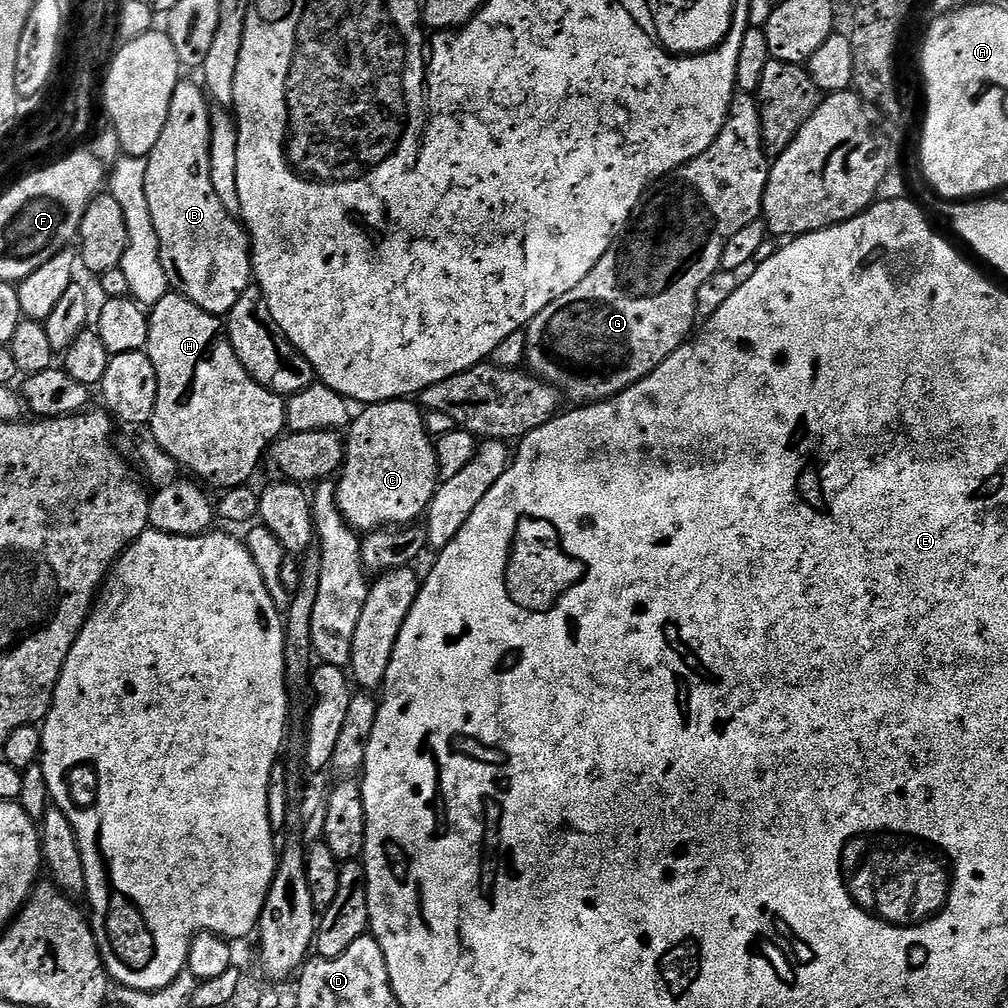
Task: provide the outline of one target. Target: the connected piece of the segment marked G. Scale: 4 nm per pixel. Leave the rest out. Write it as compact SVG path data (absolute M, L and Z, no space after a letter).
M737 94L733 96L732 105L728 111L728 120L722 126L716 141L705 152L698 154L698 158L686 162L681 168L675 168L670 175L660 177L659 180L653 183L652 187L647 188L644 191L644 196L638 202L638 206L632 212L628 227L624 229L622 235L612 245L612 249L600 259L598 266L594 266L594 270L590 270L590 274L586 274L586 278L582 278L582 282L578 282L578 286L574 286L574 290L566 290L566 294L562 294L562 298L554 298L554 302L550 302L550 306L543 308L526 325L528 333L526 364L533 373L543 373L544 364L550 363L553 356L554 359L561 360L566 367L573 368L580 376L559 376L556 372L548 372L543 373L542 379L560 389L567 399L569 396L573 400L571 402L573 405L599 404L601 400L611 400L612 397L617 396L620 392L625 392L627 388L634 386L642 378L649 376L659 364L666 362L666 358L670 358L670 354L674 354L674 350L678 350L686 343L694 332L692 323L698 320L696 313L698 290L701 289L702 284L711 275L720 271L720 263L722 262L722 254L726 250L726 242L730 242L730 238L734 238L734 234L738 234L738 230L742 230L742 226L750 226L750 222L761 219L764 210L764 195L768 185L768 173L770 171L770 157L764 150L763 129L764 127L760 121L760 105L756 103L755 95Z

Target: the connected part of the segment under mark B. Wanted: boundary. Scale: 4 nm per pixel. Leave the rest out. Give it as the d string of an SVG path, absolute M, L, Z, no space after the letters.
M181 79L174 98L170 98L162 138L147 156L146 200L171 287L202 310L224 318L253 283L252 250L249 233L222 206L222 198L214 190L210 100L205 89L196 84Z

